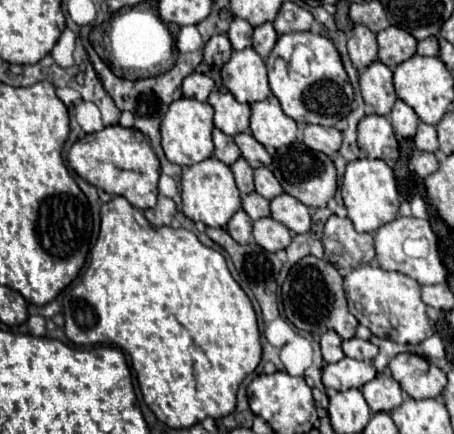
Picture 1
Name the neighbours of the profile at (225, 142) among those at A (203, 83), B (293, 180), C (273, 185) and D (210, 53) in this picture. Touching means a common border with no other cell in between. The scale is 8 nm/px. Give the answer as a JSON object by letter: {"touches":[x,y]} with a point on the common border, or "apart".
{"A":"apart","B":"apart","C":"apart","D":"apart"}

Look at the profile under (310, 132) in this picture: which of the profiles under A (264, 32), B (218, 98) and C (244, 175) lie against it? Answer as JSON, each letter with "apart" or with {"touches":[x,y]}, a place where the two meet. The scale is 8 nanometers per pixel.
{"A":"apart","B":"apart","C":"apart"}

